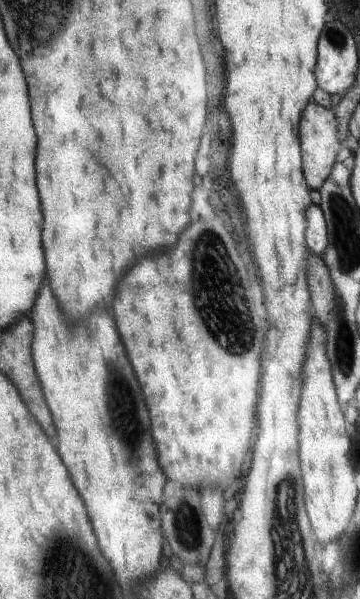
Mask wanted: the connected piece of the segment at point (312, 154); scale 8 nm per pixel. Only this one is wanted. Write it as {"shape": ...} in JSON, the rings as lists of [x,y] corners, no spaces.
{"shape":[[[310,102],[310,110],[306,110],[306,118],[302,118],[302,148],[306,162],[306,178],[310,178],[310,186],[322,190],[322,186],[333,177],[337,169],[338,152],[343,148],[338,138],[338,116],[336,111],[316,102]]]}

